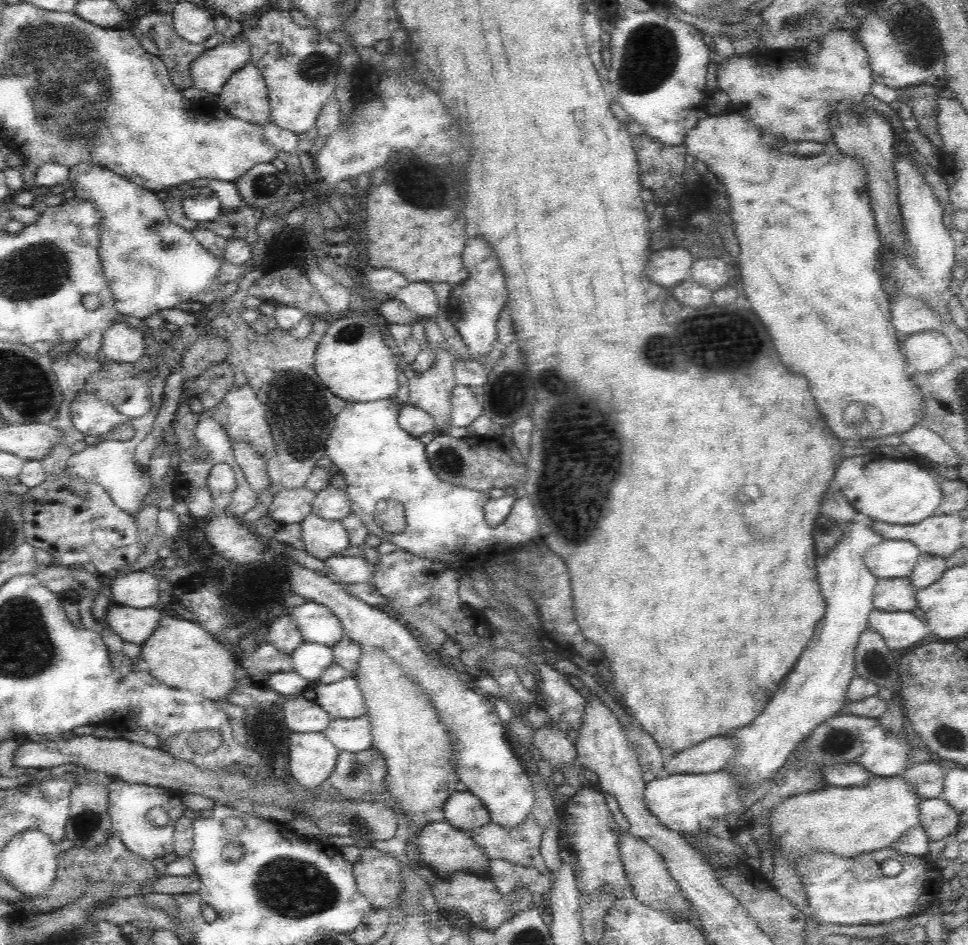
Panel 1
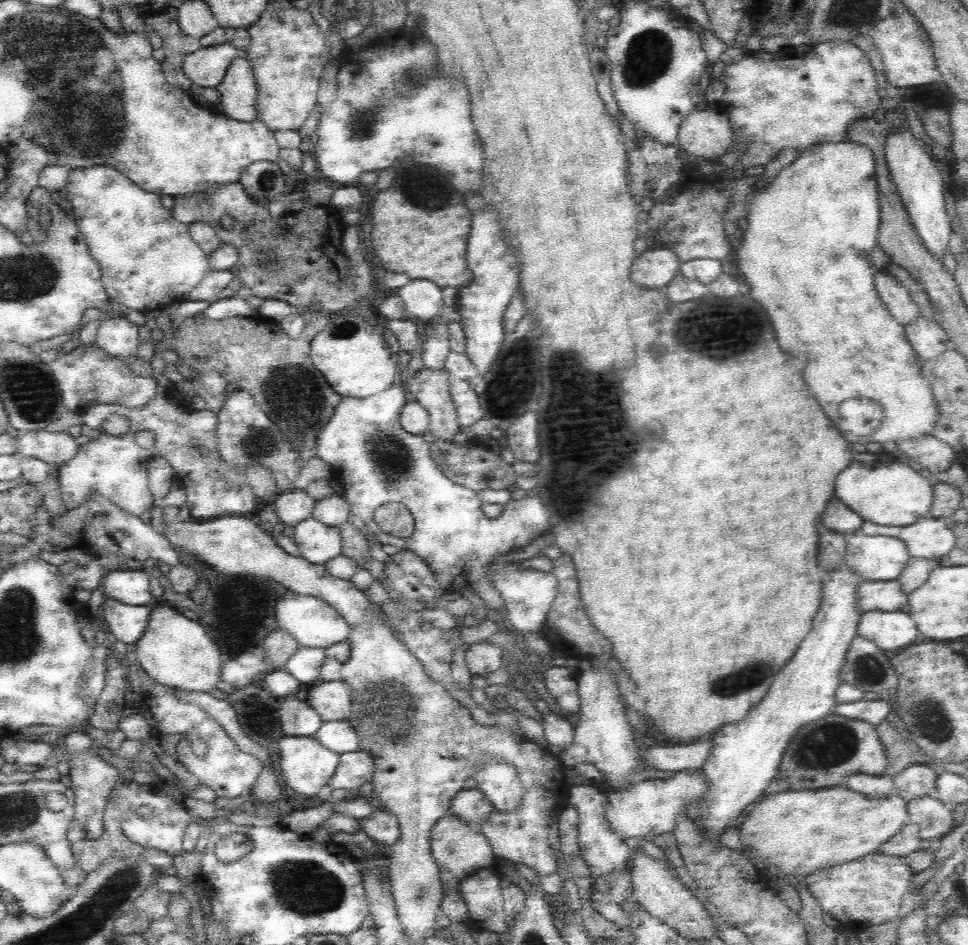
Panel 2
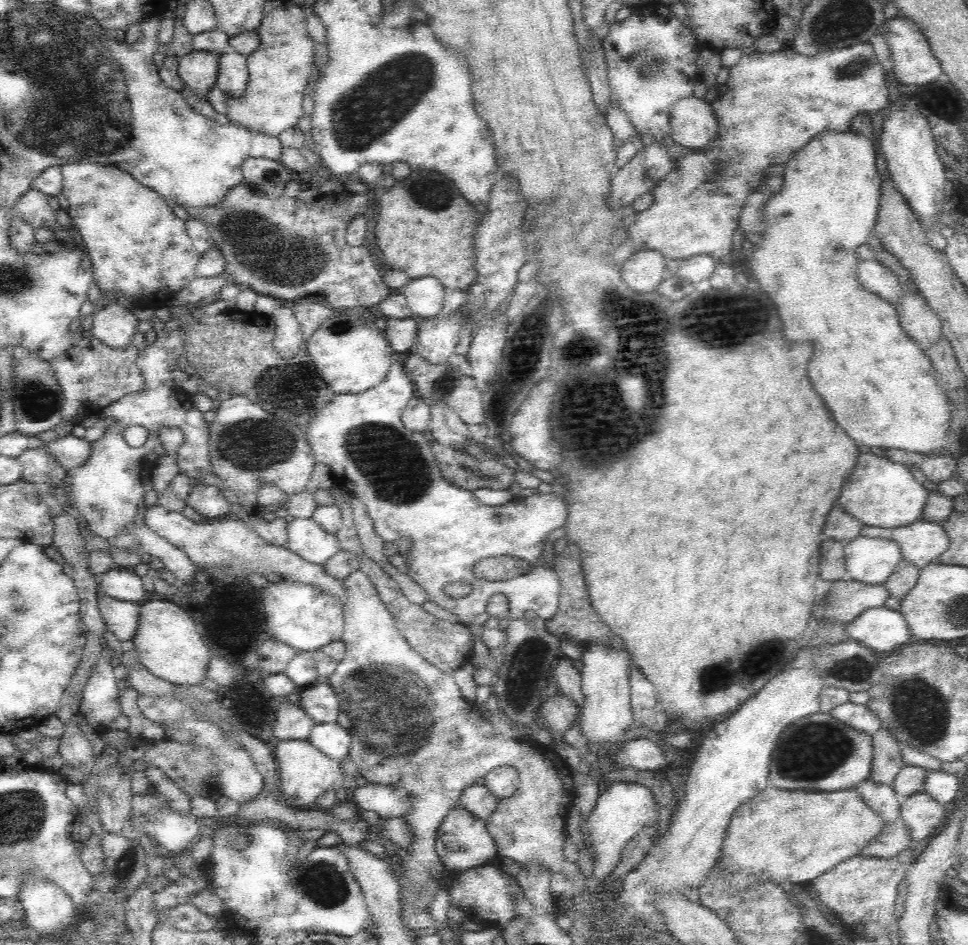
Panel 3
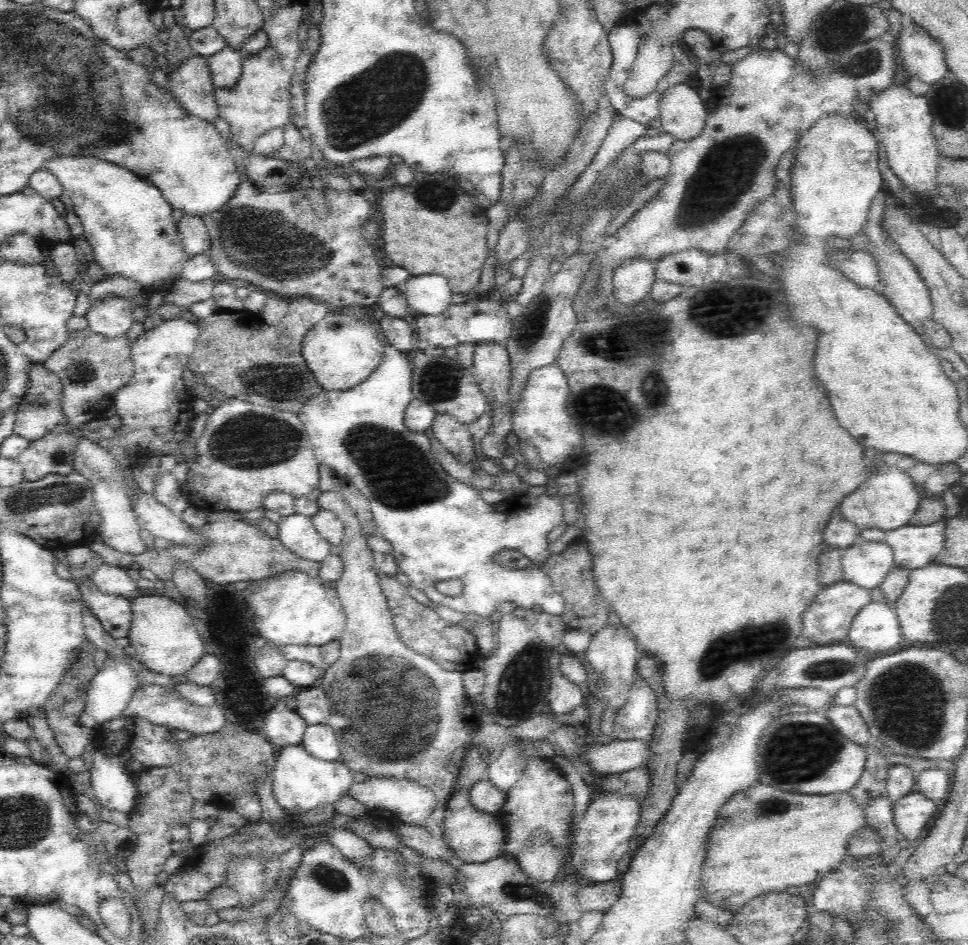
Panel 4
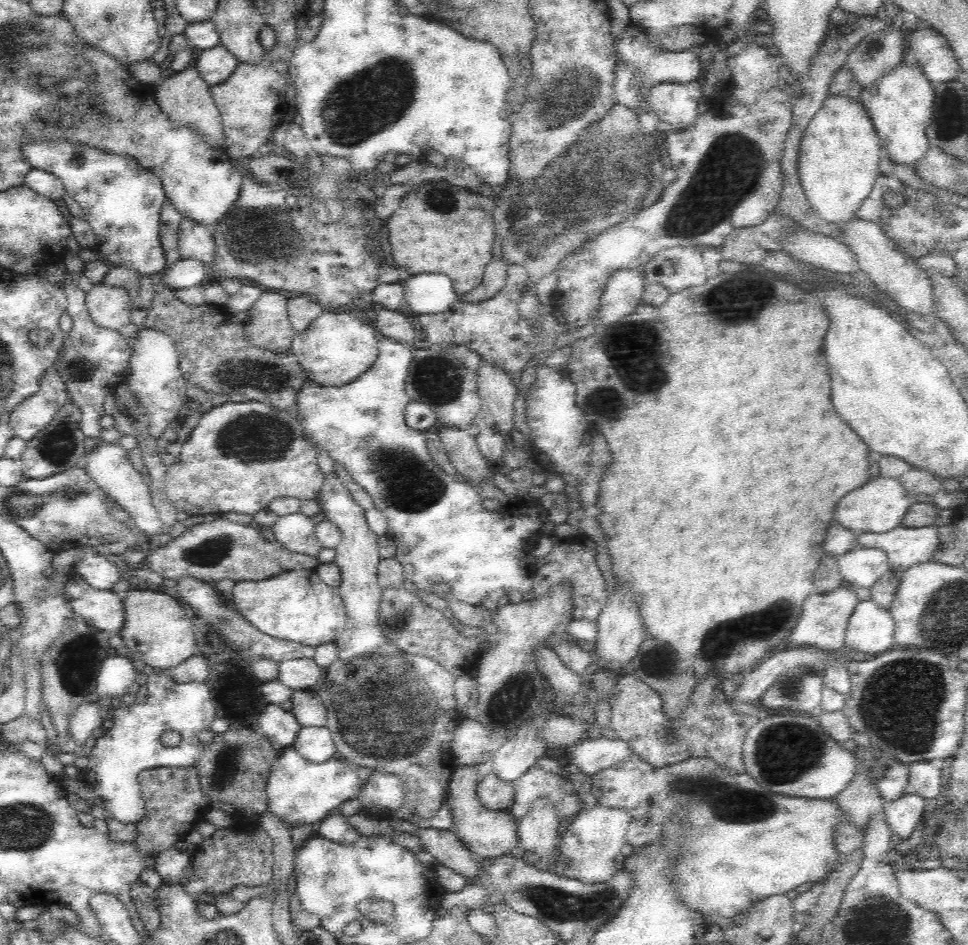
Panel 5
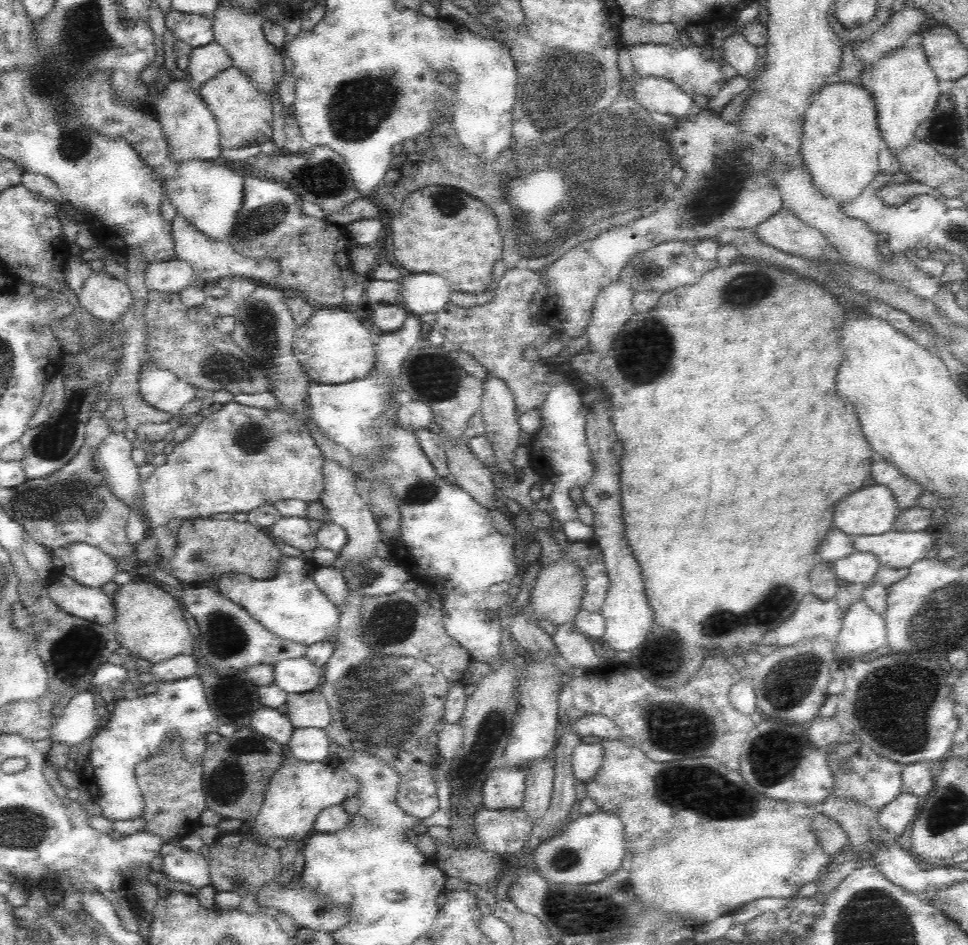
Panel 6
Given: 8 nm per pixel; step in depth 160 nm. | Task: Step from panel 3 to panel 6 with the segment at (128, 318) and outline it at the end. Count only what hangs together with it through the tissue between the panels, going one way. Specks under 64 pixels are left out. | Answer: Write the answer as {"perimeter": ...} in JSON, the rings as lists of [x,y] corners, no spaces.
{"perimeter":[[[104,271],[90,272],[78,297],[80,308],[86,308],[95,320],[106,323],[116,323],[133,301],[127,281]]]}

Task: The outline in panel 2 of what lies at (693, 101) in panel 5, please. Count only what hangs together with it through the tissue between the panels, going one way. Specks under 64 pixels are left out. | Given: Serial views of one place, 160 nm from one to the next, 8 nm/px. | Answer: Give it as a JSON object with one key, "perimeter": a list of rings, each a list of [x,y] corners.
{"perimeter":[[[712,108],[697,109],[682,120],[676,143],[688,155],[717,160],[734,147],[734,131],[729,117]]]}

